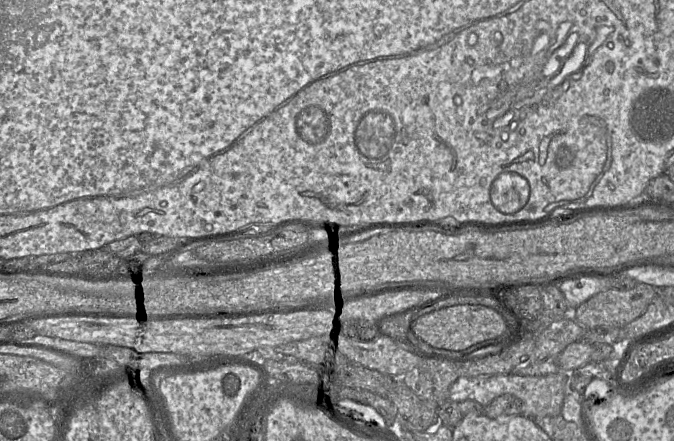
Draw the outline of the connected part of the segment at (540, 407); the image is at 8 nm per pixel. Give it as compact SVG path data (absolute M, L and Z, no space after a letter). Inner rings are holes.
M559 370L557 373L543 376L518 374L500 374L488 377L460 376L449 389L449 399L453 402L474 400L482 406L486 406L503 394L511 394L521 400L522 414L529 418L557 416L561 414L565 398L564 372Z

